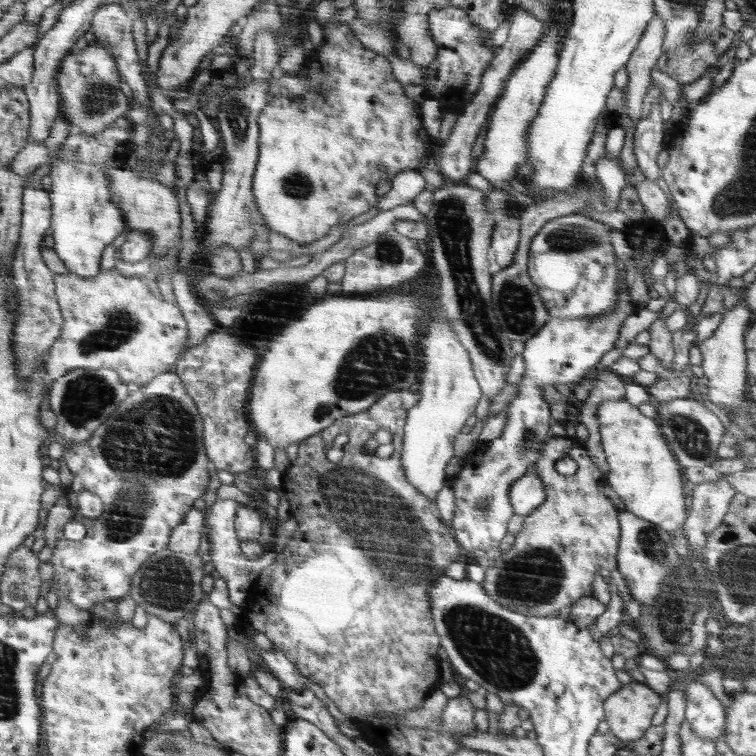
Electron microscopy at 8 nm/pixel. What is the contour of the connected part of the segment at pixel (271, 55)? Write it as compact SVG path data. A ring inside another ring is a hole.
M262 29L256 33L256 39L252 47L252 54L249 60L252 67L248 77L258 81L258 79L273 78L278 72L279 56L276 48L276 35L272 31Z

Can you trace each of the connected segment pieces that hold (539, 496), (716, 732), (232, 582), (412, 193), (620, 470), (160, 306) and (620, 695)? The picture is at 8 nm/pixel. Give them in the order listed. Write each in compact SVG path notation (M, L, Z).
M533 468L514 481L509 488L509 502L513 506L514 514L524 517L541 506L547 496L545 483Z
M686 682L685 721L698 738L712 742L720 738L725 730L725 716L725 707L708 686Z
M222 500L222 506L216 504L209 508L208 511L208 542L209 554L214 568L220 573L225 580L226 591L229 593L232 605L242 607L242 603L248 600L249 590L253 588L254 579L260 575L260 572L266 567L274 563L276 552L274 550L266 550L264 558L250 559L241 551L241 542L234 532L234 516L236 512L236 500Z
M415 169L400 171L391 183L391 189L377 201L379 212L412 203L418 193L427 187L420 171Z
M626 400L602 402L595 418L608 463L609 484L626 505L626 511L658 523L664 530L682 530L686 520L682 476L658 424Z
M113 267L90 277L55 273L53 280L64 321L60 336L47 352L51 382L78 368L111 369L123 382L142 387L170 370L188 342L188 328L180 308L162 298L150 275L122 276Z
M632 681L605 701L609 730L622 742L638 740L650 728L662 698L647 684Z

